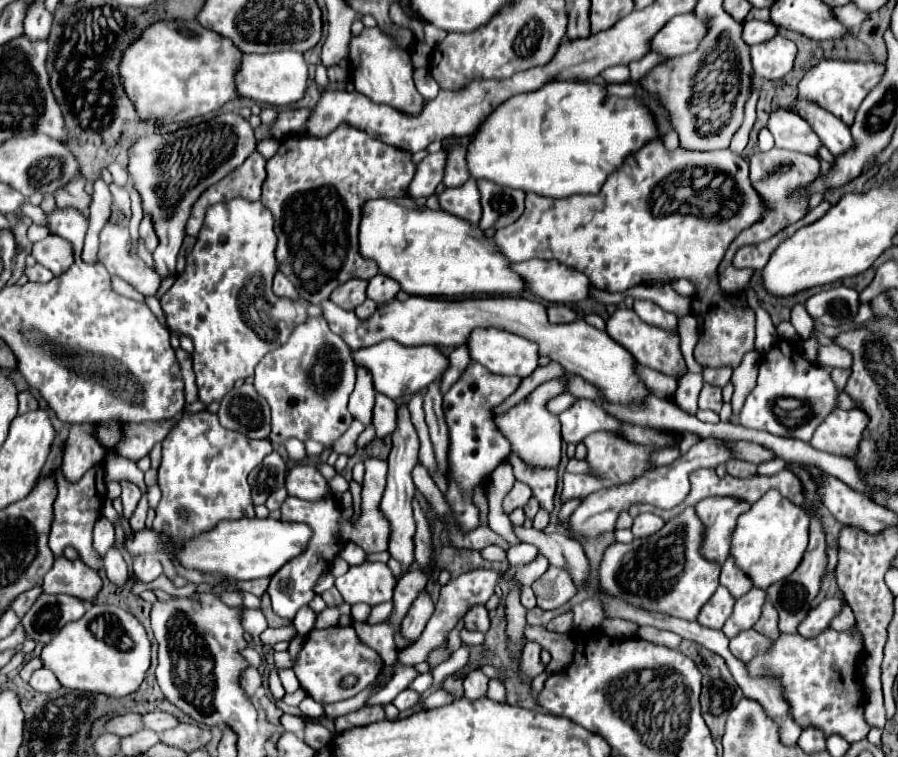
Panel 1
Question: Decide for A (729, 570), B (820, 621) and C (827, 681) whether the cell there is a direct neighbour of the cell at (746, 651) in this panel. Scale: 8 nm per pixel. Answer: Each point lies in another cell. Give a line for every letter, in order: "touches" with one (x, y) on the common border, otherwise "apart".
A: apart
B: apart
C: touches (759, 653)

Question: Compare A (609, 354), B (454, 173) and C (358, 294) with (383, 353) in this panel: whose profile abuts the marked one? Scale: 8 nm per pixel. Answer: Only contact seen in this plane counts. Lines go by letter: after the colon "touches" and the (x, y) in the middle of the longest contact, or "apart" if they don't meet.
A: touches (397, 342)
B: apart
C: apart

